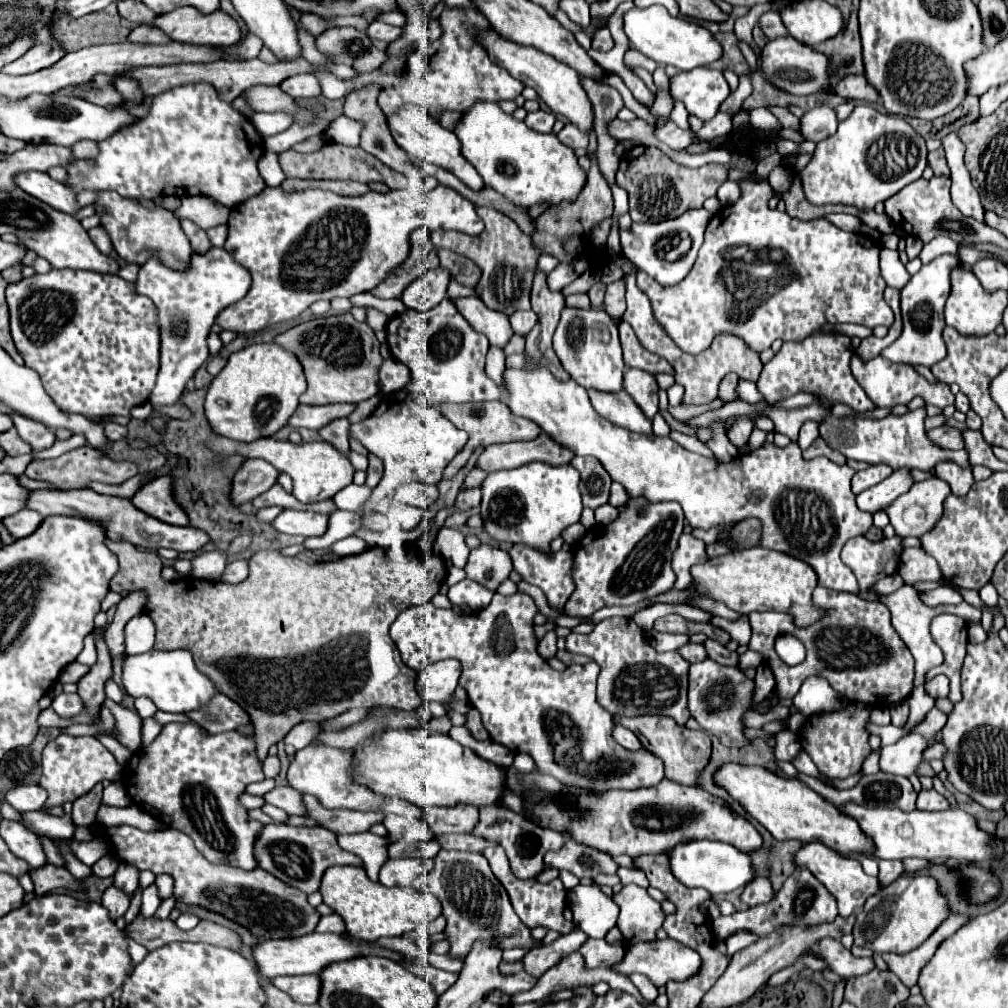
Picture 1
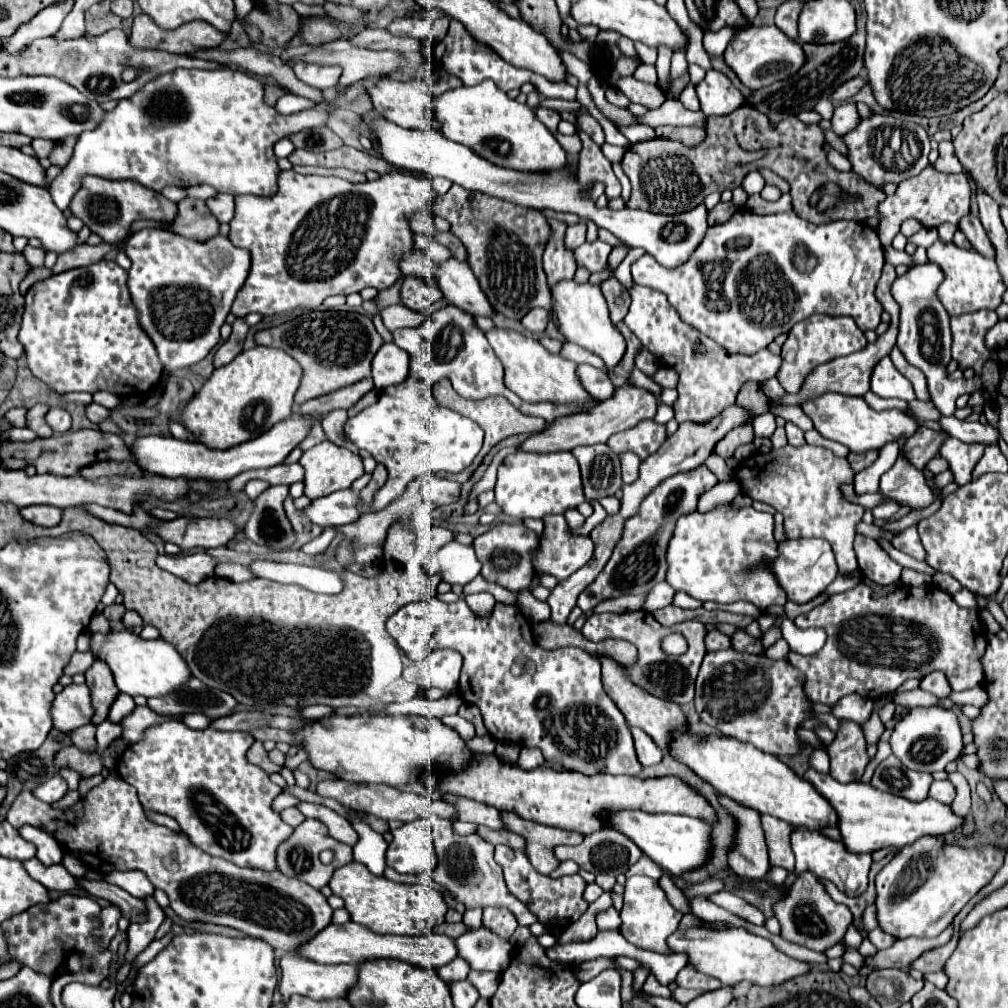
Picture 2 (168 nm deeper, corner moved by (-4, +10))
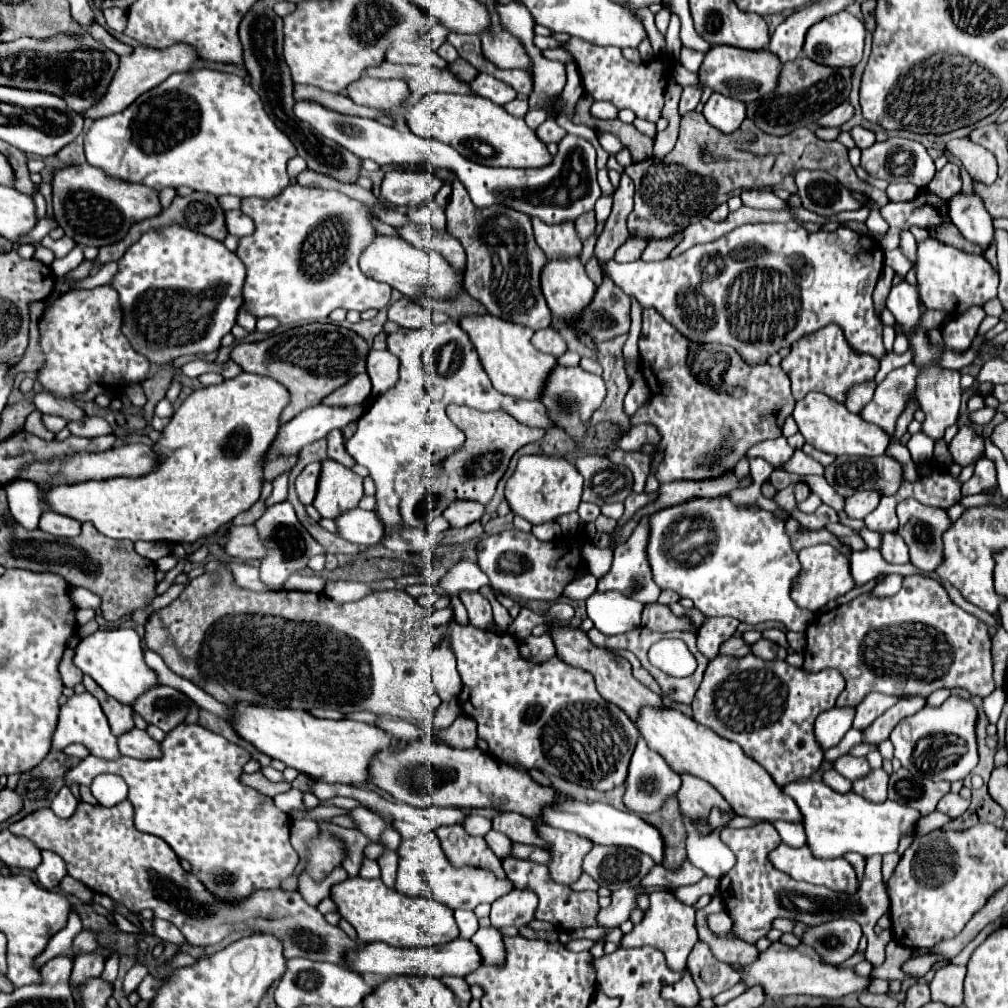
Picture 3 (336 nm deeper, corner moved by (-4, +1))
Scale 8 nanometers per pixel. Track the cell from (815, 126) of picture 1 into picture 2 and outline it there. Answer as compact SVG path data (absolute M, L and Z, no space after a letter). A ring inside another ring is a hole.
M842 102L834 108L834 114L832 114L832 132L836 134L844 134L844 132L850 132L856 124L858 124L860 116L858 116L858 110L856 110L856 104L854 102Z

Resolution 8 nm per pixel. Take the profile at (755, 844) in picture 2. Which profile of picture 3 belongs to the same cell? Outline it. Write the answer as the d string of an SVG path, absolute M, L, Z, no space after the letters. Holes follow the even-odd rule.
M682 773L682 787L676 797L680 801L680 809L694 823L706 819L706 813L712 809L712 805L720 807L722 811L732 809L708 781L702 781L690 773Z

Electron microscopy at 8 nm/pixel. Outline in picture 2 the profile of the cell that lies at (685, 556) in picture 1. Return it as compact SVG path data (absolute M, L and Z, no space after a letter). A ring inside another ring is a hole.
M724 504L706 514L690 512L676 522L676 530L670 540L668 554L666 554L666 558L668 558L666 582L672 588L682 590L702 602L712 600L712 602L720 602L720 604L730 604L730 602L746 600L746 602L756 604L760 610L764 610L772 604L784 606L786 594L780 588L780 584L776 582L776 578L772 576L772 572L766 568L766 562L776 558L776 554L778 554L776 540L774 540L772 532L774 532L772 514L756 512L754 508L738 508L736 510L736 508L730 508L728 504Z

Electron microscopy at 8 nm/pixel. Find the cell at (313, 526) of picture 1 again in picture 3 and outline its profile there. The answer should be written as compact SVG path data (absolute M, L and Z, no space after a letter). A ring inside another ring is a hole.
M360 507L340 515L336 519L340 537L356 545L376 545L384 537L384 525L376 517L374 511L364 511Z

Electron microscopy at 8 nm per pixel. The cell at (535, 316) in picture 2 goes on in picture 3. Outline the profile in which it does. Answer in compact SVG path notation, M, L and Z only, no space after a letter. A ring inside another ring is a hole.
M546 327L546 329L540 329L540 331L536 331L534 333L534 337L532 337L532 341L534 341L534 347L536 349L540 349L540 351L544 351L544 353L550 353L552 357L560 357L560 355L564 355L566 353L566 343L564 343L564 339L560 337L560 333L556 333L554 329L550 329L550 327Z

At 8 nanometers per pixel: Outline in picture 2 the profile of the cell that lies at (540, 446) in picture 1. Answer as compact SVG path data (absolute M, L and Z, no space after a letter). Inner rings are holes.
M626 380L626 384L616 388L612 398L600 402L590 412L582 412L582 414L576 414L576 416L574 414L572 416L562 416L562 418L554 420L552 424L548 424L548 428L544 432L528 436L518 446L518 450L520 452L534 452L534 454L548 454L548 452L572 450L572 448L582 446L582 444L598 444L598 442L608 440L614 432L632 428L636 422L644 420L644 418L654 418L656 406L658 406L658 400L650 390L640 388L640 386L632 384L630 380Z

